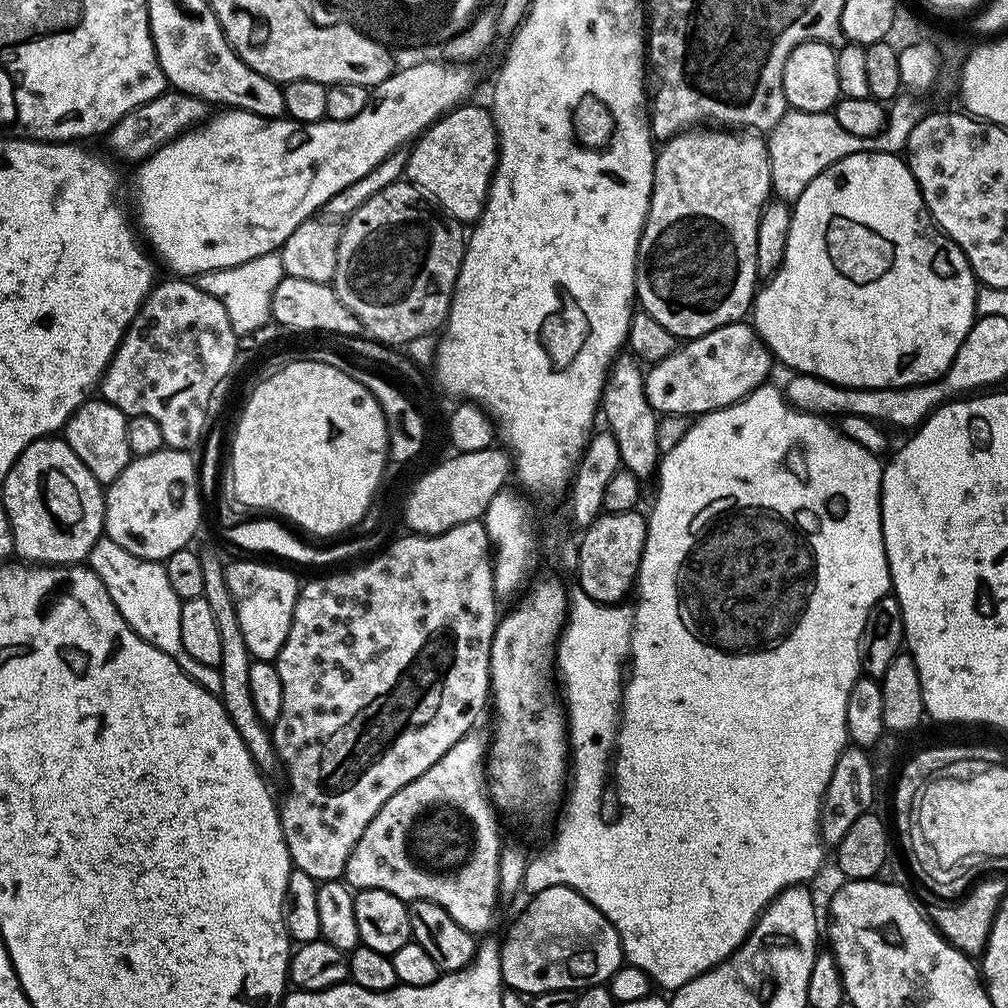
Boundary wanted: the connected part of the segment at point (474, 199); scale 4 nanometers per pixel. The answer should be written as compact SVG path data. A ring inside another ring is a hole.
M465 102L445 112L422 133L411 145L406 173L409 184L427 190L443 211L464 226L479 220L484 212L500 154L500 138L496 135L496 121L491 111L472 103Z

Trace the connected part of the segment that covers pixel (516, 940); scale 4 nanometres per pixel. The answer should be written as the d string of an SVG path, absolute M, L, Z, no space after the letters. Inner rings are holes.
M566 885L550 886L546 890L535 893L531 897L532 900L524 908L524 913L513 922L508 928L508 933L502 936L502 943L500 946L500 957L502 958L502 976L504 977L505 985L511 991L521 994L537 994L546 991L562 990L563 988L570 988L575 990L583 990L591 988L594 984L604 984L611 980L612 976L622 967L624 960L624 952L620 949L620 936L616 933L616 928L605 916L593 906L589 900L582 898L582 894L578 894L572 888Z

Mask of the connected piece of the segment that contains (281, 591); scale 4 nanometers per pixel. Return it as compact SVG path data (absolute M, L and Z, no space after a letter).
M244 558L229 563L226 568L226 582L234 598L238 614L238 626L242 626L242 638L250 650L253 661L275 661L290 634L292 615L298 595L298 583L292 572L275 568L272 564L259 564L259 559Z

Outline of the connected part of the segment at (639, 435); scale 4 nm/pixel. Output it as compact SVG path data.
M625 354L611 361L608 369L608 381L604 383L604 399L602 401L602 420L605 420L607 431L611 432L614 442L618 442L618 454L623 471L634 474L641 478L647 476L655 477L658 472L658 465L662 459L662 447L660 448L660 432L656 429L658 413L652 409L646 398L644 389L645 373L640 372L641 365L631 355Z

